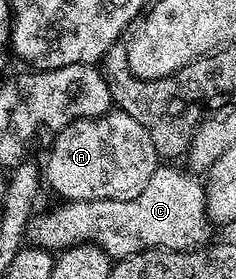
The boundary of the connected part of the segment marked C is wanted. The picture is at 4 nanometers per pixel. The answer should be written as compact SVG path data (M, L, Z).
M159 167L152 179L148 179L148 187L144 187L136 199L63 200L58 203L62 205L47 213L39 212L31 220L29 240L37 248L51 251L87 243L99 245L112 259L131 257L145 249L196 249L205 246L211 240L212 230L210 216L206 214L206 187L193 172L182 169Z

